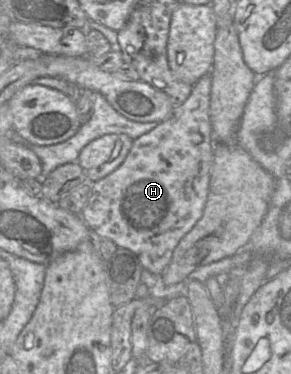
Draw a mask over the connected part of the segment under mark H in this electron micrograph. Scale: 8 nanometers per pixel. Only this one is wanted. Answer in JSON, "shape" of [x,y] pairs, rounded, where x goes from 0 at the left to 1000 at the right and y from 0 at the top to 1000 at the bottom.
{"shape":[[[725,198],[698,201],[649,259],[591,305],[509,356],[457,372],[423,436],[371,471],[316,492],[313,521],[278,583],[316,620],[388,644],[402,660],[454,671],[488,711],[553,741],[615,644],[698,575],[718,513],[735,374],[722,324]]]}

